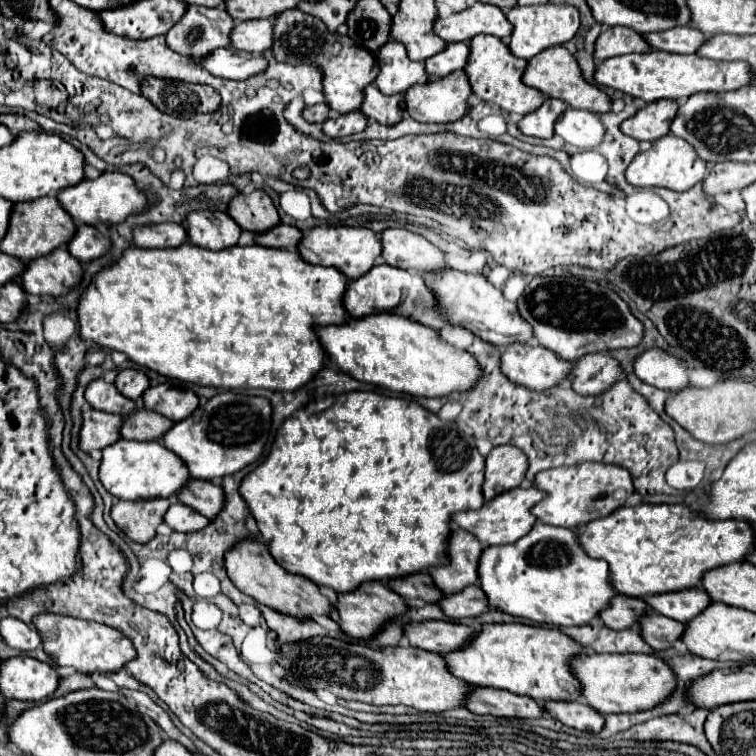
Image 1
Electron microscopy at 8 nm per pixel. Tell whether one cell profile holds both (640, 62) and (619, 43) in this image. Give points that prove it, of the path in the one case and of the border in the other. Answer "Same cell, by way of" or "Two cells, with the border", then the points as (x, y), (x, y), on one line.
Two cells, with the border (596, 63), (608, 60), (610, 57), (627, 56), (632, 53), (650, 52), (651, 49)

